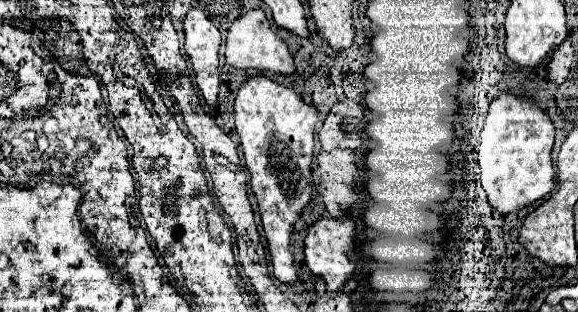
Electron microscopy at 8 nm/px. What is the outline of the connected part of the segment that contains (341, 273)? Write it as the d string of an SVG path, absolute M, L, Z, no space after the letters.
M343 213L337 219L319 217L307 233L304 240L304 263L315 276L320 276L327 283L327 289L339 291L341 285L357 267L355 259L355 223Z

